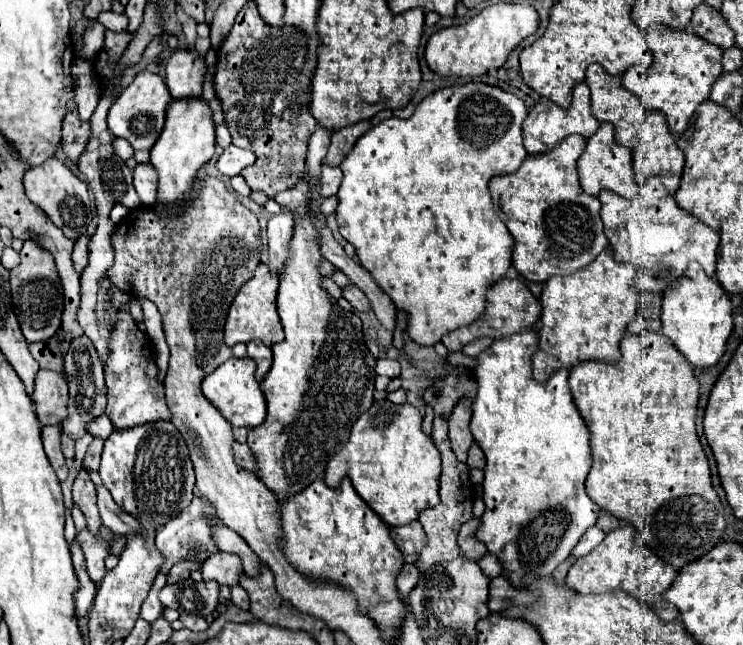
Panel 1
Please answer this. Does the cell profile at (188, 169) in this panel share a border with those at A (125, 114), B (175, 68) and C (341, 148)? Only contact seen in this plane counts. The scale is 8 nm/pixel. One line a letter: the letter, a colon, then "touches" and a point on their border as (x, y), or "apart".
A: touches (163, 125)
B: touches (186, 98)
C: apart

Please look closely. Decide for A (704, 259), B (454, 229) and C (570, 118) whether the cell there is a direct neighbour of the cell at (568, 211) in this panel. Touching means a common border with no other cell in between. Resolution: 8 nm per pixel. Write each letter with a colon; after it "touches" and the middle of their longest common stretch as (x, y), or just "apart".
A: touches (602, 222)
B: touches (495, 206)
C: touches (559, 143)

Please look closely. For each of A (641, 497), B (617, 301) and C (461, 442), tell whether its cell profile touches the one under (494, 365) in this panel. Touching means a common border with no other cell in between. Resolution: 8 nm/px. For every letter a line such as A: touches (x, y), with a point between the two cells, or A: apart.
A: touches (588, 442)
B: touches (531, 360)
C: touches (470, 430)

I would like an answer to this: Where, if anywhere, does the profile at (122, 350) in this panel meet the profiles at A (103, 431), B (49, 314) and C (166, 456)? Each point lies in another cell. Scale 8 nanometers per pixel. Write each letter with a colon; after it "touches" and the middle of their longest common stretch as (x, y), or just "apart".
A: touches (110, 420)
B: apart
C: touches (142, 423)

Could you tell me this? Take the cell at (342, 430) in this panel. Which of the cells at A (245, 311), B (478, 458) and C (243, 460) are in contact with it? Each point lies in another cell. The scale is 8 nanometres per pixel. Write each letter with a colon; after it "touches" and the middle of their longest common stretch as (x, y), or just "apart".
A: touches (278, 314)
B: apart
C: touches (252, 455)

